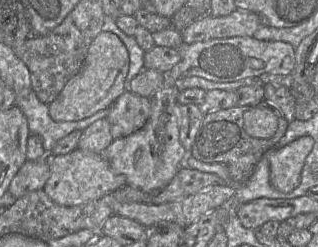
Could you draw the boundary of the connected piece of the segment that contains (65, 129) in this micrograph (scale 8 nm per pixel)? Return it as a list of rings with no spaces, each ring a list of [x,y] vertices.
[[[33,90],[26,97],[18,94],[16,105],[25,115],[30,133],[41,137],[47,155],[51,154],[60,139],[74,131],[84,131],[94,122],[106,118],[110,113],[110,108],[107,108],[79,121],[56,122],[49,115],[49,106],[42,103]]]

